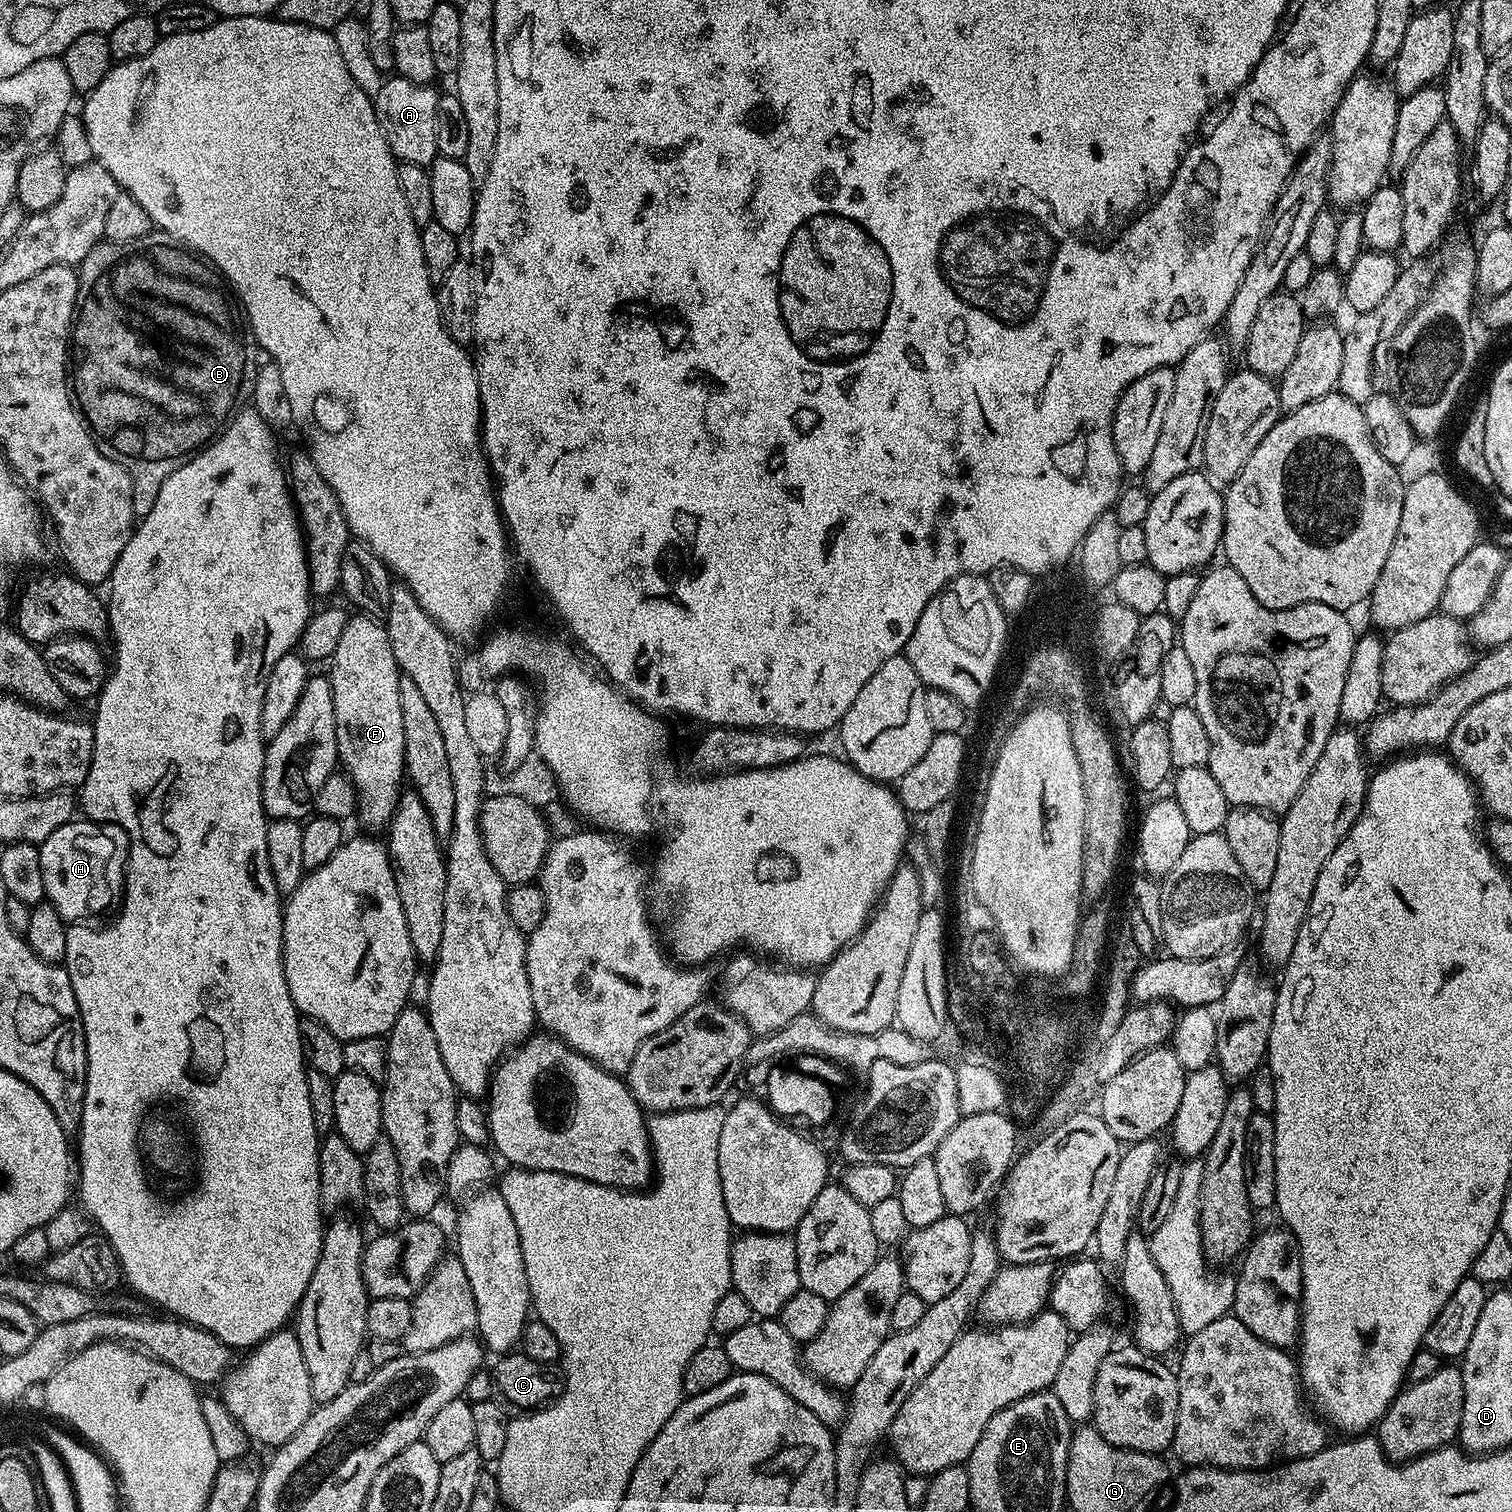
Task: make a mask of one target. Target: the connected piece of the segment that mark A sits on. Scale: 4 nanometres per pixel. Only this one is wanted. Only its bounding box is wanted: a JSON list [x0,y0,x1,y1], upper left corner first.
[374,74,441,166]

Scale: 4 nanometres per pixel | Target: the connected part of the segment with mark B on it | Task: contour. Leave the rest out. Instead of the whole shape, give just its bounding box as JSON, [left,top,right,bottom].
[70,231,258,518]

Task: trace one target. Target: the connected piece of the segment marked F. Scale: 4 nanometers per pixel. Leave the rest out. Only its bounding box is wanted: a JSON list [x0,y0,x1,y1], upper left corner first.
[330,614,405,829]

